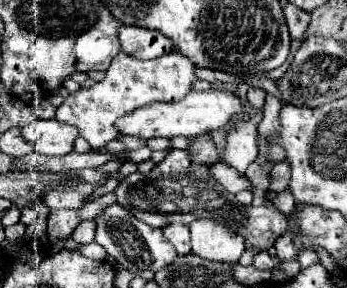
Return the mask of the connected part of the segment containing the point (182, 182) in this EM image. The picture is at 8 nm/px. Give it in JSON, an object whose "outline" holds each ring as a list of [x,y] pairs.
{"outline":[[[171,149],[169,155],[161,163],[157,163],[147,175],[137,171],[125,177],[125,181],[121,181],[115,189],[117,203],[151,227],[161,229],[171,223],[189,225],[199,217],[209,217],[227,223],[235,233],[243,235],[247,249],[267,251],[269,247],[273,247],[275,239],[287,231],[287,217],[279,213],[271,203],[251,203],[249,207],[239,205],[235,195],[225,191],[225,187],[221,187],[221,183],[217,183],[213,175],[209,175],[209,167],[209,163],[193,163],[193,157],[185,149]]]}

